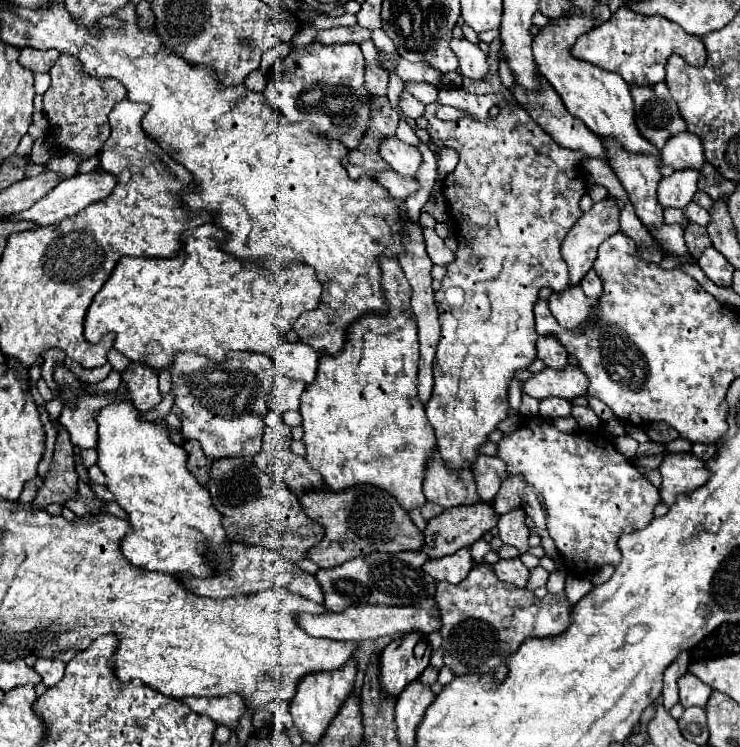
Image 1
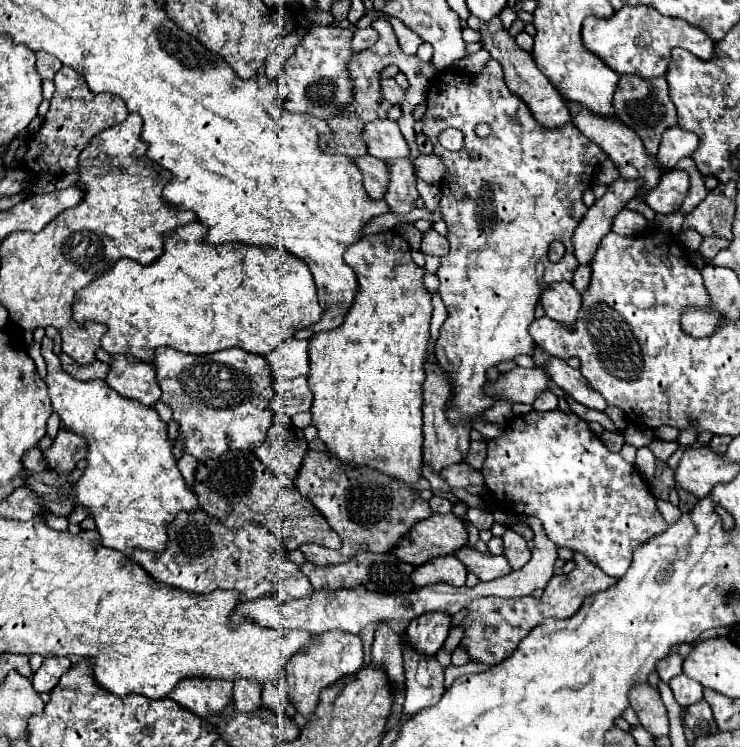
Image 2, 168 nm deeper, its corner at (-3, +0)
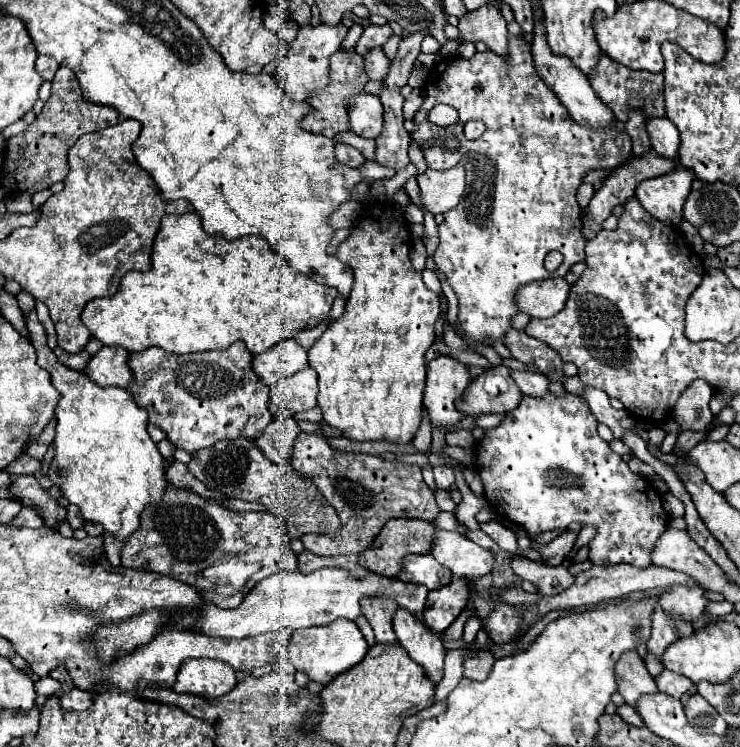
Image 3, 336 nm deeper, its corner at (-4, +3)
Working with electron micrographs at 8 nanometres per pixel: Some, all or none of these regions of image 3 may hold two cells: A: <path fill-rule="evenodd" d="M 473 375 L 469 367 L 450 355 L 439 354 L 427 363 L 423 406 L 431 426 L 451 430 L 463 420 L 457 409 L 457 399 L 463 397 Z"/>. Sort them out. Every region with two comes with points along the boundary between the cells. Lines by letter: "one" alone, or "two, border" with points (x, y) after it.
A: one

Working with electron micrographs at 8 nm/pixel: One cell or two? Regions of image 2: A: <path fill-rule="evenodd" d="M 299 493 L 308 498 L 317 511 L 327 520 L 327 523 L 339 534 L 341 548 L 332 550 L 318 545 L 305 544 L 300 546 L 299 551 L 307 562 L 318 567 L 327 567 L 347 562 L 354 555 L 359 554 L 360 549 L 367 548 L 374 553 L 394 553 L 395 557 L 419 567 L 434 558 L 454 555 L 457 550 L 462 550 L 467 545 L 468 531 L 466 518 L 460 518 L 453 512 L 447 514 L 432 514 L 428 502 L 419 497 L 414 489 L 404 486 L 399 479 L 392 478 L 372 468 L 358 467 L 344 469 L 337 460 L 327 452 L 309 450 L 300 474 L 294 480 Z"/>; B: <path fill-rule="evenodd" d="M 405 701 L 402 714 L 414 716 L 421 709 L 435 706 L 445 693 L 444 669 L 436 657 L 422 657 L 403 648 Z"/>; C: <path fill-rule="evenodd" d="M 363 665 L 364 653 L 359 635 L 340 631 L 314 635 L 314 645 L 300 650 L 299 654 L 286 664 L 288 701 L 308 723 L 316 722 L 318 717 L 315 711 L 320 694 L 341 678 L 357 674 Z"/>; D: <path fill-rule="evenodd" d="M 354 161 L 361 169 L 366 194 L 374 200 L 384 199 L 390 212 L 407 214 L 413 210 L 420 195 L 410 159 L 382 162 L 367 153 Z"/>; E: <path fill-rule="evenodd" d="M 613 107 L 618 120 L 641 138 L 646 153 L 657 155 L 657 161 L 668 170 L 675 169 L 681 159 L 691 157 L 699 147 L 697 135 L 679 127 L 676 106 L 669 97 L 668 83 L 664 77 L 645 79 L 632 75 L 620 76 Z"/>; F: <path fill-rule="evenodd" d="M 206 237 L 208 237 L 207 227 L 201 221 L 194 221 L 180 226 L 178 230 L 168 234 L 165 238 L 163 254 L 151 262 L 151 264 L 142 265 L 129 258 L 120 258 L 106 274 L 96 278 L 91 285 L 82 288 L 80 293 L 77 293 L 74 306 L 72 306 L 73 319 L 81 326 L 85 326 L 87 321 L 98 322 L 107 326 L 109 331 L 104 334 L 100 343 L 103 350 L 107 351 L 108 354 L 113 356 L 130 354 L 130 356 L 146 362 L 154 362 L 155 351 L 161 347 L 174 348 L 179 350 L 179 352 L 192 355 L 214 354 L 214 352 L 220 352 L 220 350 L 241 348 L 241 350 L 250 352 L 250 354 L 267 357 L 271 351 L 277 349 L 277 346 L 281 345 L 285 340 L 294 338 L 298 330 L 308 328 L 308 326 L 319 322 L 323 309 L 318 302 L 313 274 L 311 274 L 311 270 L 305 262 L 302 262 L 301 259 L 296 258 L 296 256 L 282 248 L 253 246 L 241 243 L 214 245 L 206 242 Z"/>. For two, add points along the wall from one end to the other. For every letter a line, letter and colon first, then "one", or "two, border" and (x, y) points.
A: two, border (432, 514), (421, 519), (396, 544), (393, 552)
B: one
C: one
D: two, border (386, 162), (389, 170), (389, 180), (384, 198)
E: two, border (677, 125), (672, 125), (662, 134), (656, 154)
F: one

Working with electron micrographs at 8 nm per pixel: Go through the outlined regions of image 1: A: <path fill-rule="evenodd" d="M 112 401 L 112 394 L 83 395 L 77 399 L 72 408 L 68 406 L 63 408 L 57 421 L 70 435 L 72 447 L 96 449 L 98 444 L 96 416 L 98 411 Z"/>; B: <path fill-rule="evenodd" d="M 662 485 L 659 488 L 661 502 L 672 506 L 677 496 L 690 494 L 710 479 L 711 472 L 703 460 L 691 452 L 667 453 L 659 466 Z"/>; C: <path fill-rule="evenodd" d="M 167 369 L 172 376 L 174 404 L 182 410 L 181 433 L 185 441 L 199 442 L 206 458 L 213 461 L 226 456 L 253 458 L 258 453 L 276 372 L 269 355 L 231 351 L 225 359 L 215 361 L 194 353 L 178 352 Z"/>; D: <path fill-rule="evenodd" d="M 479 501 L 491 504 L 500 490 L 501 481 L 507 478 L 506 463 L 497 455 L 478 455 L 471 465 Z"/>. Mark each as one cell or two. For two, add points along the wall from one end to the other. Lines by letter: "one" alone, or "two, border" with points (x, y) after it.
A: one
B: one
C: one
D: one

